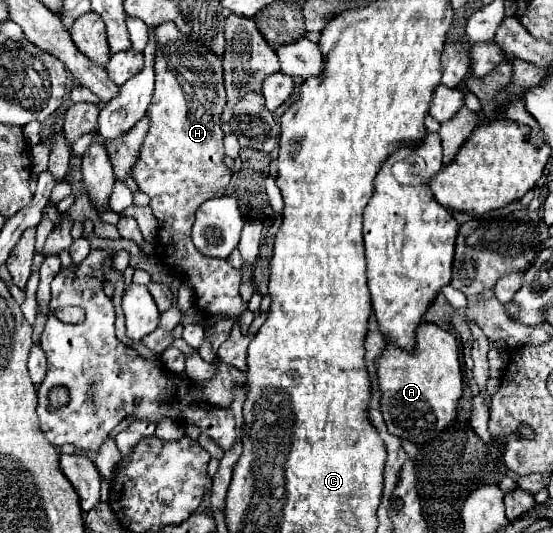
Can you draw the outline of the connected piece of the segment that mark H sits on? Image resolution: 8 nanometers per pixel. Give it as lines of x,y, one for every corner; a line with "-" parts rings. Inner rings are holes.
163,23
155,31
155,93
147,113
149,133
133,169
133,177
139,189
149,195
149,207
159,223
155,255
191,283
195,309
203,315
239,321
245,311
239,295
241,271
233,269
225,259
205,257
191,241
195,211
207,199
225,195
231,179
231,171
223,163
221,113
227,105
227,95
221,59
211,49
193,43
173,23

